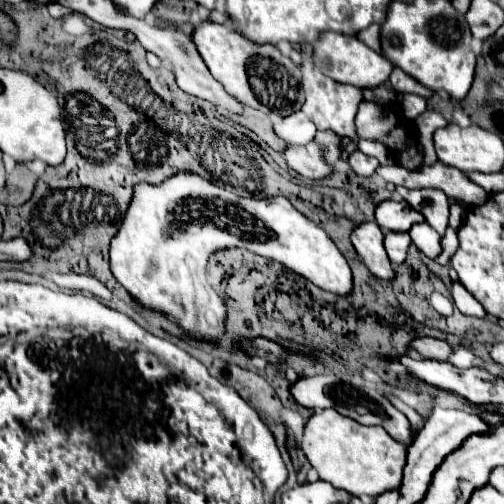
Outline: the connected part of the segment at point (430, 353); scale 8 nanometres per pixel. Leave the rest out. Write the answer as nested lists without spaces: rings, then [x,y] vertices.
[[[416,338],[412,342],[412,350],[418,350],[418,354],[422,354],[428,360],[440,360],[440,362],[446,362],[452,354],[452,346],[436,338]]]

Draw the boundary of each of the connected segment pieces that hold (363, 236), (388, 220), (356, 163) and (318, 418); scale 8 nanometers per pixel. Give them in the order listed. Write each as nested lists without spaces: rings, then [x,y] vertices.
[[[366,222],[360,224],[354,232],[352,232],[352,244],[358,252],[358,256],[364,260],[364,264],[368,266],[368,270],[382,280],[392,280],[394,278],[394,270],[390,266],[388,254],[384,252],[382,246],[382,232],[378,228],[376,222]]]
[[[388,200],[376,208],[376,222],[392,232],[408,232],[412,224],[424,222],[424,216],[416,212],[408,202]]]
[[[356,150],[354,154],[350,154],[350,166],[358,176],[372,176],[376,172],[376,168],[380,166],[380,162],[376,158],[370,158],[370,156],[362,154],[360,150]]]
[[[316,410],[306,422],[300,450],[306,454],[320,480],[350,492],[352,496],[368,494],[372,498],[386,490],[400,488],[406,464],[406,446],[396,442],[380,426],[362,426],[356,420],[340,416],[336,410]]]

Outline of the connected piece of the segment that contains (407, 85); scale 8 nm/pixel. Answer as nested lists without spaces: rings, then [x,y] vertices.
[[[400,68],[392,70],[392,76],[388,78],[388,82],[390,82],[390,86],[398,94],[416,94],[416,96],[422,96],[422,98],[430,98],[432,96],[432,92],[428,88],[424,88],[414,78],[410,78],[408,74],[404,74]]]

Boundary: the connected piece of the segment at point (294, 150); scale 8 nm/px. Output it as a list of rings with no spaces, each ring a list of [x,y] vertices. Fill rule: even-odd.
[[[314,142],[308,146],[286,146],[284,156],[292,170],[310,180],[324,180],[334,172],[334,168],[324,162],[324,156]]]

